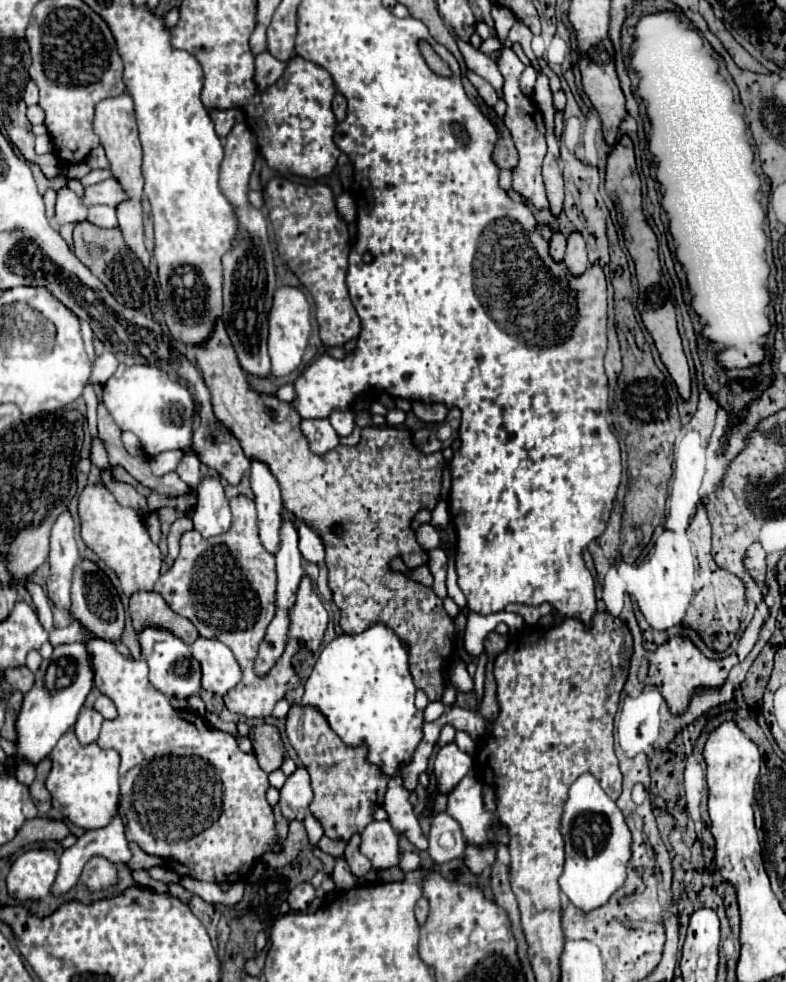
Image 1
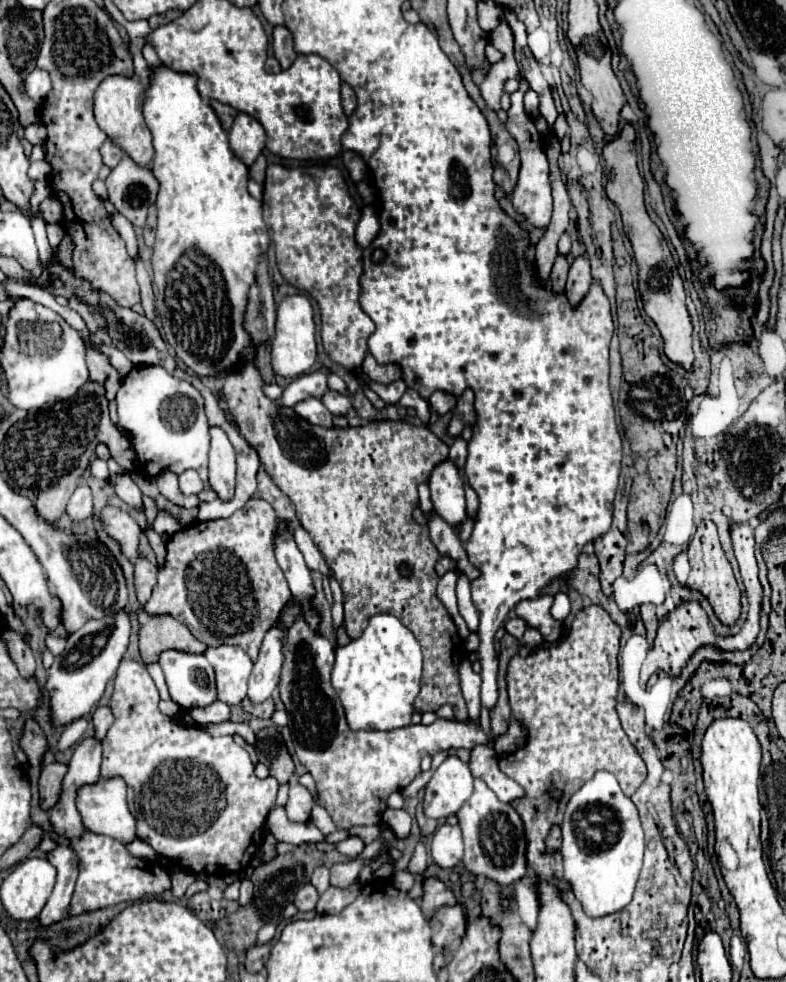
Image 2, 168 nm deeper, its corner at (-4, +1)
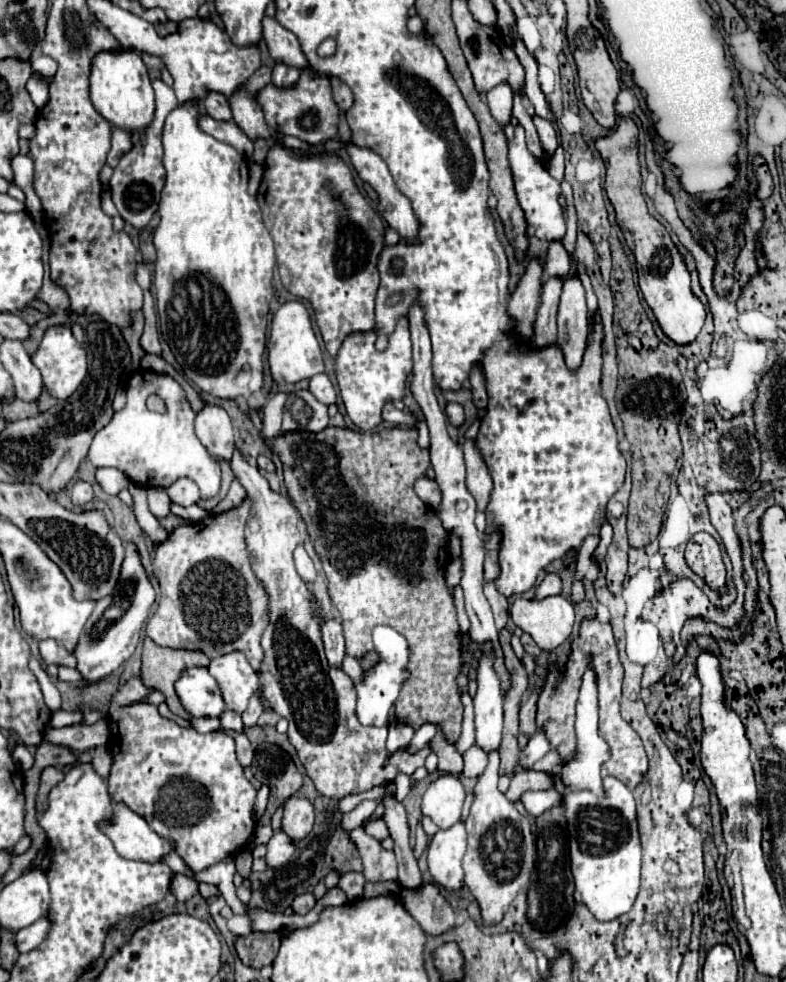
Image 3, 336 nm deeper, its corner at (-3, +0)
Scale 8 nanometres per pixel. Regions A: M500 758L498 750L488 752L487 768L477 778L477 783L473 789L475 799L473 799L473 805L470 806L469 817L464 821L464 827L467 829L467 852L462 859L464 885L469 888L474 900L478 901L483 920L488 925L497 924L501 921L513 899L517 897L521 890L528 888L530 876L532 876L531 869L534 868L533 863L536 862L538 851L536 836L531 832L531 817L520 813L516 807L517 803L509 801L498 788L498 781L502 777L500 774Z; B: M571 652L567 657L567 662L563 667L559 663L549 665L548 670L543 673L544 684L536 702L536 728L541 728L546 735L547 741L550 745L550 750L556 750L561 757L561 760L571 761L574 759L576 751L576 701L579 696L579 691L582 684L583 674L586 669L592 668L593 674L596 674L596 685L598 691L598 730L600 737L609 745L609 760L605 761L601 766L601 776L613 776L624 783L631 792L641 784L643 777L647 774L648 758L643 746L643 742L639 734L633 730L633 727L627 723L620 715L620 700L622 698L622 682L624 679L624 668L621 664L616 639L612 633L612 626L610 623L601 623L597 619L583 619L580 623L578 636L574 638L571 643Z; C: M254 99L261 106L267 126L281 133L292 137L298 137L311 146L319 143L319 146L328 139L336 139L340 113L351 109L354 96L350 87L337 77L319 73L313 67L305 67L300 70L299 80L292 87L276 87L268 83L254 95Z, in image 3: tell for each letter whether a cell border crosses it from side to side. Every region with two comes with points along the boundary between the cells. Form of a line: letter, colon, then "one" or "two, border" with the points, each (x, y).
A: one
B: one
C: two, border (330, 77), (332, 99), (341, 110)

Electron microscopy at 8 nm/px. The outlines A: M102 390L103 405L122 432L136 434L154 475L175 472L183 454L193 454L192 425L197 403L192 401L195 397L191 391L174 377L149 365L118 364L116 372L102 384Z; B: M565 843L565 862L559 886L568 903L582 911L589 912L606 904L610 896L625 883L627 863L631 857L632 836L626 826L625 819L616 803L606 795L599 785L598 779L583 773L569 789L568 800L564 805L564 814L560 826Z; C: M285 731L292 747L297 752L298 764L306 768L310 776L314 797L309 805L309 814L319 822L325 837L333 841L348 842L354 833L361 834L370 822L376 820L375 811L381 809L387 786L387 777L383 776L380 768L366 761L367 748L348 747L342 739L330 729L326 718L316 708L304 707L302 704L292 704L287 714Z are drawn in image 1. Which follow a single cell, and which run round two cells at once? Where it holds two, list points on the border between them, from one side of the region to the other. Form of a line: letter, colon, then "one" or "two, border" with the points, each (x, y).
A: two, border (184, 452), (180, 448), (173, 448), (163, 450), (149, 458)
B: one
C: one

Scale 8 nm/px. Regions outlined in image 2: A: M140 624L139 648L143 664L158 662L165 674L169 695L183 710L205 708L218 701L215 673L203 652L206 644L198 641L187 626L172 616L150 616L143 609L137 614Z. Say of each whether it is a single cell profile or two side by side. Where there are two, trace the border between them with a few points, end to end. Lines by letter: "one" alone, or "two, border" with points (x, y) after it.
A: two, border (202, 654), (179, 650), (165, 650), (158, 657), (158, 661)

